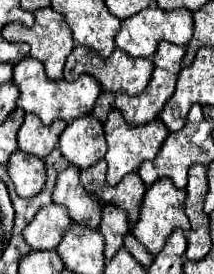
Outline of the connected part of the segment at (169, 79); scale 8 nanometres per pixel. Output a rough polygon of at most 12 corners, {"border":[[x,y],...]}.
{"border":[[161,41],[155,71],[135,97],[117,93],[127,123],[145,125],[175,91],[183,47]]}

